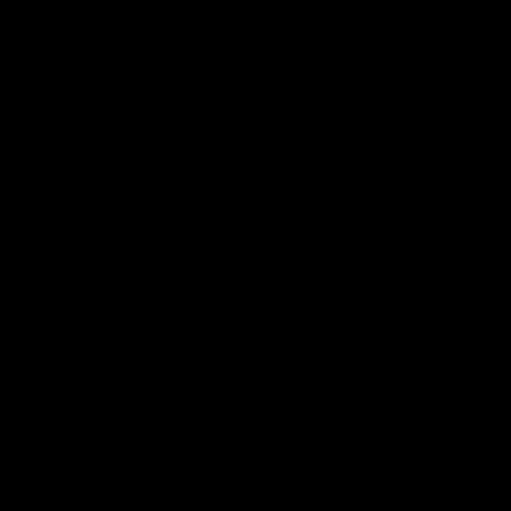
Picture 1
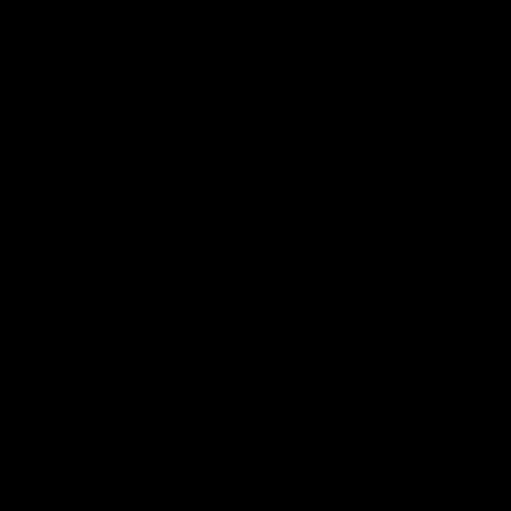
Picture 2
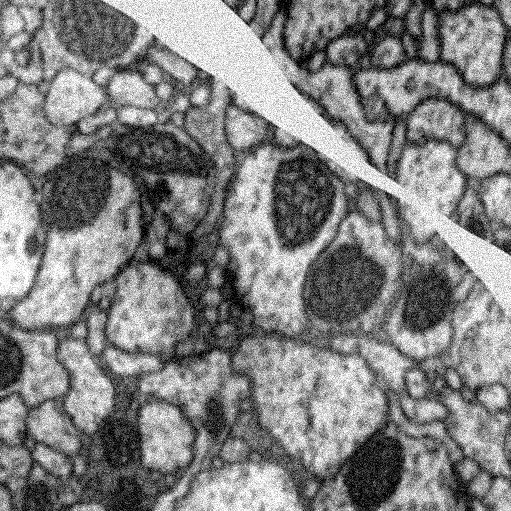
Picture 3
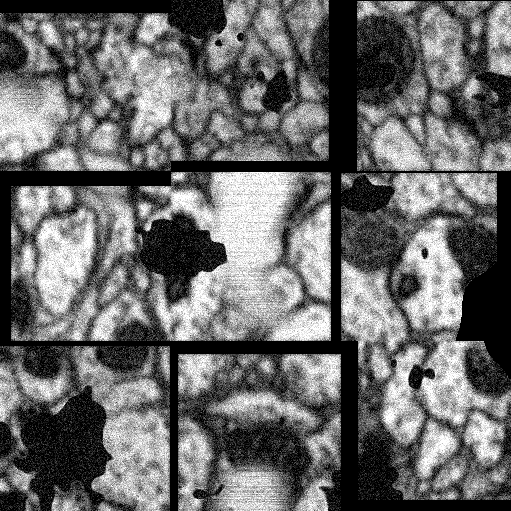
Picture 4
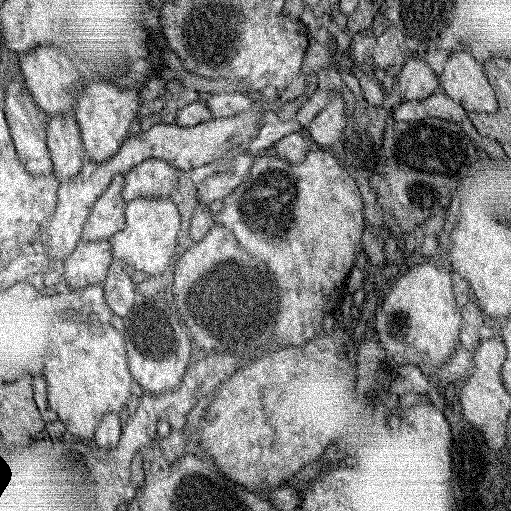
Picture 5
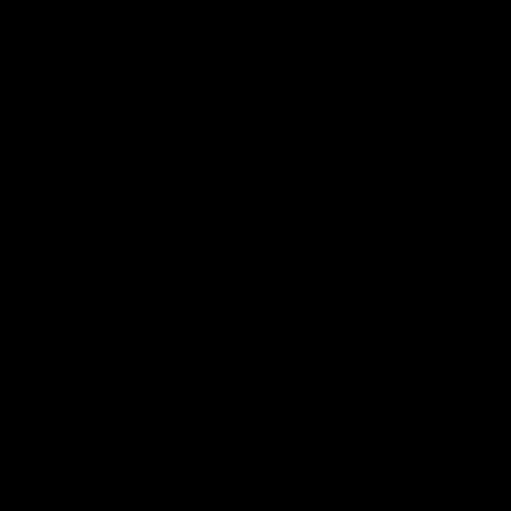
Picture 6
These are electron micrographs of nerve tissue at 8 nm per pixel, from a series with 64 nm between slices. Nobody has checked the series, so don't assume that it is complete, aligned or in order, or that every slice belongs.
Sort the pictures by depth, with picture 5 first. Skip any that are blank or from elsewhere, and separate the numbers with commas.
5, 3, 4

